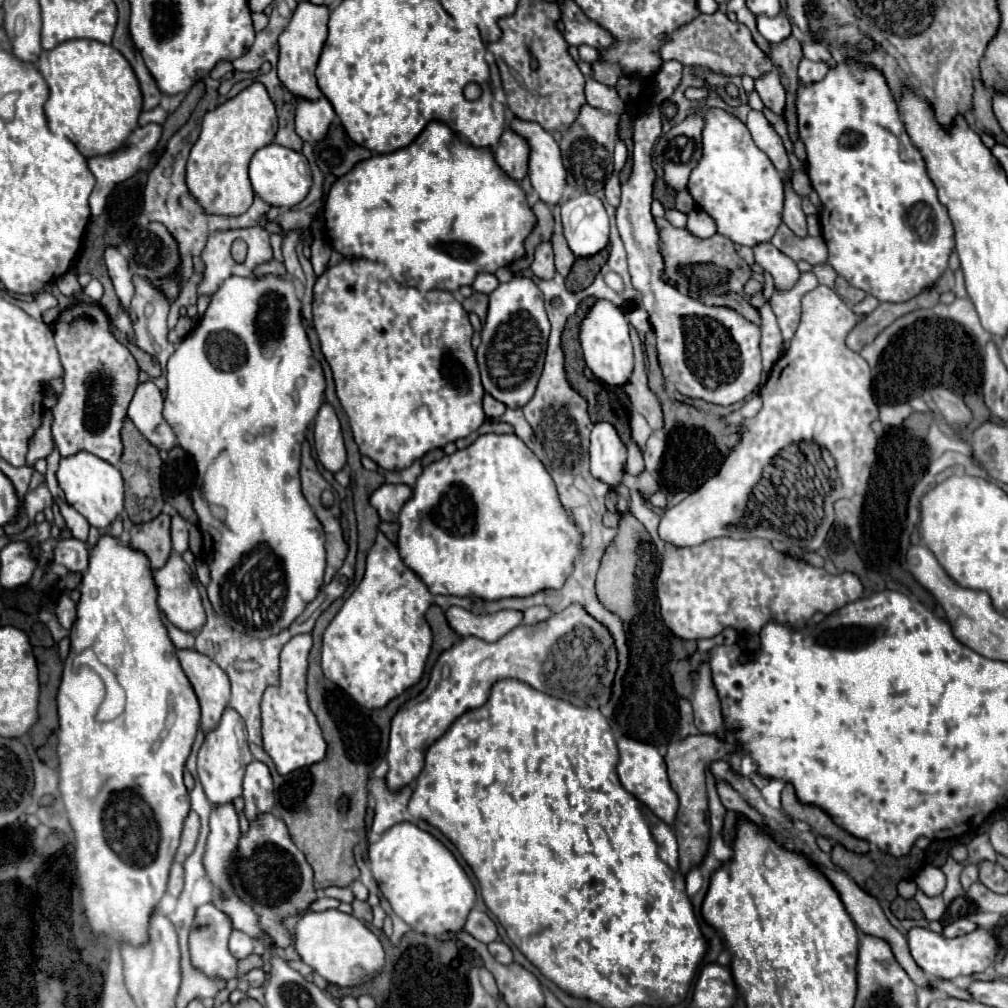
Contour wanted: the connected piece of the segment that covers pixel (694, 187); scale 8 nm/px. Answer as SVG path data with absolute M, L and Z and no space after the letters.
M705 108L701 112L705 120L703 136L703 156L689 174L689 194L697 208L707 212L717 226L717 232L741 246L757 246L769 242L781 224L781 210L783 210L783 180L781 174L775 170L771 160L763 150L759 150L747 130L747 126L733 114L721 108Z

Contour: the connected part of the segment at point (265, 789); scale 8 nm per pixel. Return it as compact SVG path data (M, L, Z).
M253 760L247 766L245 780L243 780L243 800L245 800L245 816L249 822L273 810L275 806L273 778L269 768L263 762Z

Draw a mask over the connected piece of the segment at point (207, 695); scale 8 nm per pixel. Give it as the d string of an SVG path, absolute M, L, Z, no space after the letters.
M179 650L177 658L199 698L201 730L207 734L217 728L217 720L229 706L229 678L211 658L195 650Z

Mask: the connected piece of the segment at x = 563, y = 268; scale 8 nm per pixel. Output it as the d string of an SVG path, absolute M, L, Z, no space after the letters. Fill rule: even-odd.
M557 230L551 238L551 244L553 244L553 250L555 250L555 268L561 276L567 276L573 262L575 262L575 256L569 248L569 244L565 244L565 236L561 230Z

